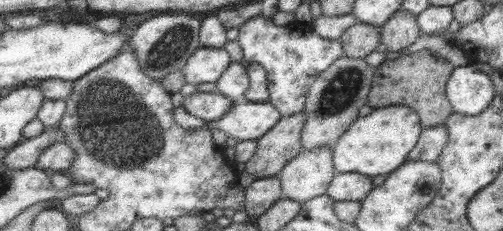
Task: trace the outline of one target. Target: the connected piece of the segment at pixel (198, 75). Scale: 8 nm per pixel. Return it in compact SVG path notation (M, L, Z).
M199 45L186 59L181 72L186 83L196 86L198 83L216 82L231 62L224 47Z

